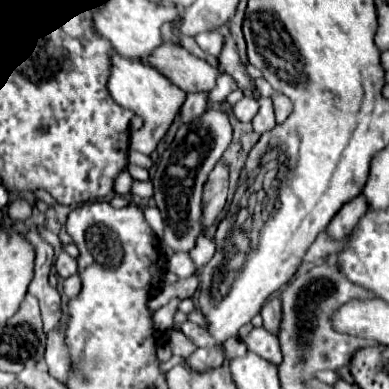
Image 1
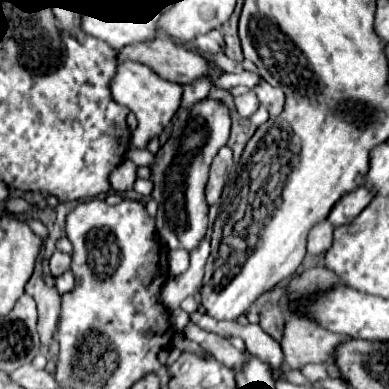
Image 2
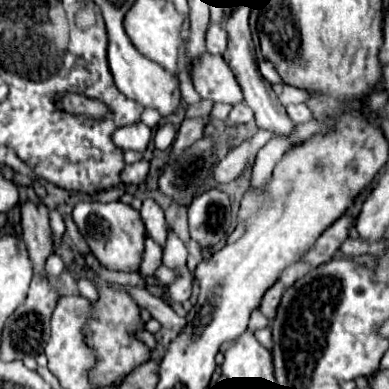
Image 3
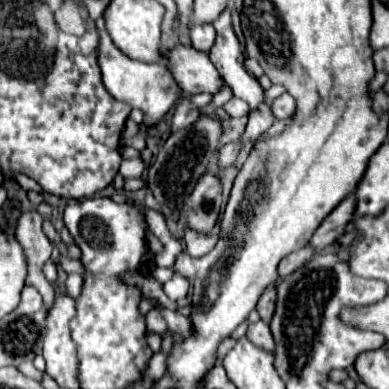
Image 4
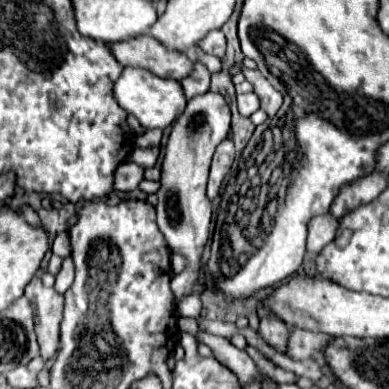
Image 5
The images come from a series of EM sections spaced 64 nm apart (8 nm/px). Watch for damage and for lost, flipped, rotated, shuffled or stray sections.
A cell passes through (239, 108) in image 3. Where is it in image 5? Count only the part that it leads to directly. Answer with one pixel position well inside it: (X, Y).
(249, 103)

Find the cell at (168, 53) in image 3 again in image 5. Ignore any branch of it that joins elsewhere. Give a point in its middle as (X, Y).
(105, 9)

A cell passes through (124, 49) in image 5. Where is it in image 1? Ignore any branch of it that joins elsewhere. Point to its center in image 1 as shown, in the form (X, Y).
(192, 75)

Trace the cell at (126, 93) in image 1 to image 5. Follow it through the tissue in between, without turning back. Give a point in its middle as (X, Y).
(155, 102)

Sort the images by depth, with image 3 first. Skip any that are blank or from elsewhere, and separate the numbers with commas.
3, 4, 1, 2, 5

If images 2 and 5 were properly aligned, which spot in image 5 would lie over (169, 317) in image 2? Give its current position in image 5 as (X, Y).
(169, 317)

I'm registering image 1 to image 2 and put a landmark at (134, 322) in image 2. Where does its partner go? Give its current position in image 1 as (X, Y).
(137, 326)

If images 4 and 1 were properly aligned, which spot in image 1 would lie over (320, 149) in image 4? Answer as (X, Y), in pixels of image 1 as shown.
(323, 153)

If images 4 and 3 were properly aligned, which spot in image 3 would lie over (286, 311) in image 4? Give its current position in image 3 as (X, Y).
(290, 319)

